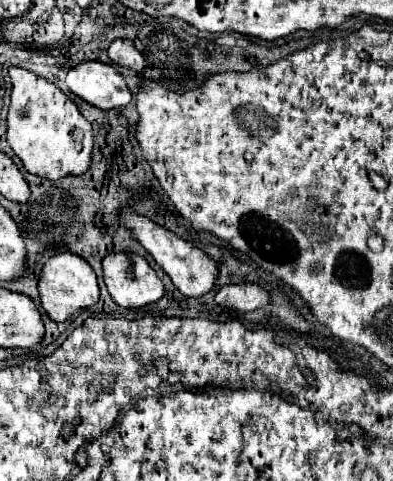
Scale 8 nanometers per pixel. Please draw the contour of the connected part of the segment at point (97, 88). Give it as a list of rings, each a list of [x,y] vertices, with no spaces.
[[[97,60],[75,64],[69,68],[65,82],[75,96],[103,110],[121,108],[131,102],[131,92],[113,64]]]

